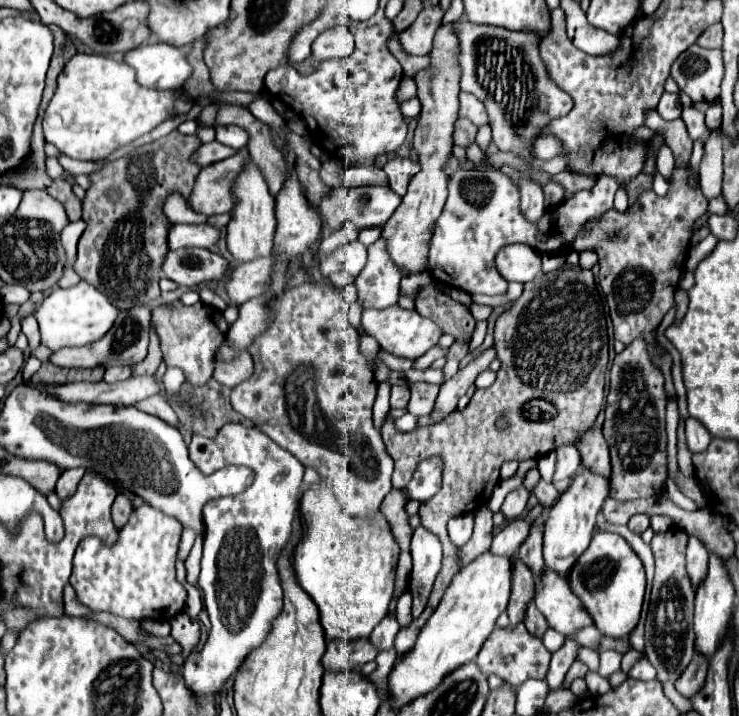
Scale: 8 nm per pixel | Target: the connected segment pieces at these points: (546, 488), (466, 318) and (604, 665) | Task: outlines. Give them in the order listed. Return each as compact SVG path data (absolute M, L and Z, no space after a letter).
M538 482L538 486L532 490L532 494L538 498L538 504L544 508L544 514L550 510L554 500L558 498L556 488L552 484L546 484L546 482Z
M434 284L422 288L416 296L416 312L438 324L444 334L452 334L456 342L470 344L476 326L474 316L470 314L468 306L440 294Z
M606 650L600 654L600 666L598 666L598 674L602 678L608 678L610 674L618 672L620 670L620 660L622 660L622 654L620 652L614 652L614 650Z

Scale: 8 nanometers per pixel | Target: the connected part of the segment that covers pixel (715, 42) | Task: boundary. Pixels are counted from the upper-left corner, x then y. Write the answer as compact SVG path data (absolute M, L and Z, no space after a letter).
M714 24L702 32L698 38L698 44L702 48L720 48L722 46L722 24Z

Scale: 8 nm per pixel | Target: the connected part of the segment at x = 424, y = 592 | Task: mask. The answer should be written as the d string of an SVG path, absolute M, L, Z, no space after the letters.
M418 526L412 536L412 572L408 582L408 592L412 594L412 616L420 616L426 608L432 584L440 572L442 546L440 540L428 532L424 526Z

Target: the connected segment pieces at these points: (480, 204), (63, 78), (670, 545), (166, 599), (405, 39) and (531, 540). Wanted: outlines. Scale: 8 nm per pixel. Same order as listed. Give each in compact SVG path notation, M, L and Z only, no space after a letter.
M456 170L448 176L448 200L436 222L430 254L428 272L434 282L460 288L468 294L504 294L508 282L500 276L494 256L496 252L512 242L532 244L540 254L556 254L564 248L570 250L574 240L586 232L590 220L602 218L614 206L614 194L618 190L614 176L600 176L592 190L574 192L552 212L546 212L544 220L532 224L520 212L520 192L510 176L498 170Z
M76 54L64 66L58 76L58 88L52 96L46 114L44 114L44 136L46 142L54 144L62 154L76 158L76 160L100 160L106 158L116 148L128 145L129 140L136 140L142 134L152 132L164 120L176 116L176 102L178 94L168 90L152 90L144 88L136 82L136 72L126 62L116 62L112 58L100 54Z
M676 526L668 528L662 534L654 534L650 546L656 558L656 574L652 584L652 598L646 618L646 656L658 672L660 682L676 682L688 662L694 658L694 632L692 632L692 614L694 614L694 590L690 586L684 552L688 544L688 534Z
M142 504L132 512L126 526L118 530L116 542L104 544L98 536L84 538L76 548L70 576L78 600L94 612L110 612L128 620L172 620L186 608L188 598L174 572L180 534L182 526L176 518Z
M426 6L418 18L414 20L414 24L410 28L406 28L404 32L398 34L400 46L406 54L410 56L426 56L432 52L432 42L434 42L434 34L440 28L442 22L442 10L436 6Z
M538 516L532 522L532 532L528 534L528 540L524 540L524 544L518 550L518 558L534 572L534 576L538 576L542 572L542 568L544 568L542 534L544 534L544 518Z

